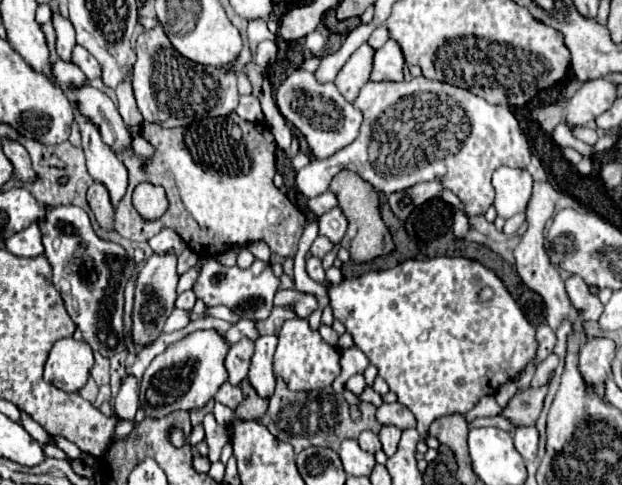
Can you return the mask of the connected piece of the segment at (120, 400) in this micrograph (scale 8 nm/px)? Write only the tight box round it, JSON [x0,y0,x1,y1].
[114,377,138,421]

